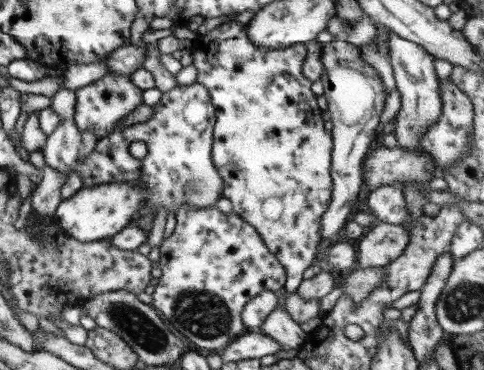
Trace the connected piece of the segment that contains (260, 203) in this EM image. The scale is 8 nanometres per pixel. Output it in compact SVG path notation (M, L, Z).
M238 21L222 23L219 27L209 31L206 35L195 34L190 46L192 60L196 72L197 82L203 88L208 89L215 106L215 124L213 128L212 162L216 165L216 171L222 177L222 196L232 202L233 212L242 217L248 224L251 224L264 241L266 248L282 263L285 268L286 281L285 290L288 294L294 293L303 282L304 270L317 263L318 244L320 244L320 231L322 231L322 215L328 209L332 199L333 180L331 177L331 158L333 151L333 138L331 132L324 128L322 110L316 101L316 94L310 89L312 82L303 76L302 65L308 54L305 43L290 45L281 49L260 49L254 45L248 37L248 24Z

